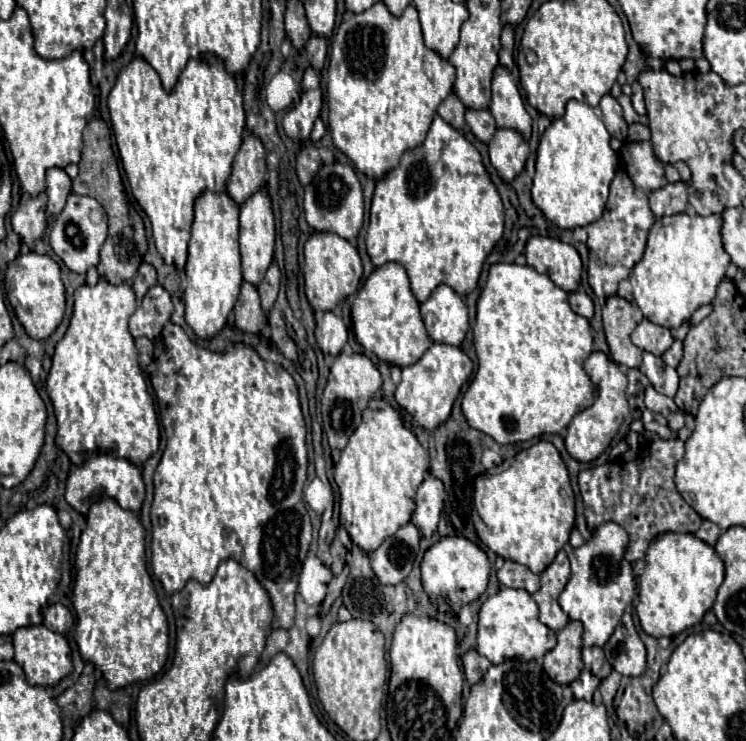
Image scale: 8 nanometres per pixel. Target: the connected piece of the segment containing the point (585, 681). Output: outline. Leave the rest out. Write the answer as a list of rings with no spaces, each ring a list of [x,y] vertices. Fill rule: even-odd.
[[[584,670],[584,672],[570,684],[570,688],[572,688],[576,700],[592,700],[592,694],[594,694],[594,690],[598,688],[598,684],[600,684],[600,680],[598,680],[594,674],[590,674],[590,672]]]

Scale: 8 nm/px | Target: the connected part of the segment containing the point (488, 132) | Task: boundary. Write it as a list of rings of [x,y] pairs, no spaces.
[[[466,110],[466,124],[470,126],[472,134],[484,144],[488,144],[496,132],[496,122],[490,110]]]

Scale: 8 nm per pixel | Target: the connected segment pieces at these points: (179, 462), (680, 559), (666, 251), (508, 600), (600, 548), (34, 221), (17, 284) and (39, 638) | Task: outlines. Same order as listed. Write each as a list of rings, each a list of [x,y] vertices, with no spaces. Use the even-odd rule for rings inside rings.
[[[168,322],[164,326],[164,330],[156,338],[156,342],[158,342],[158,346],[154,350],[154,360],[146,368],[146,374],[150,376],[152,388],[154,388],[156,398],[158,398],[160,420],[162,420],[164,432],[168,436],[168,444],[166,444],[166,450],[162,454],[162,460],[160,460],[153,478],[154,495],[152,514],[150,514],[152,516],[152,544],[150,544],[150,548],[152,548],[152,572],[162,582],[166,594],[170,596],[170,594],[182,590],[188,580],[198,580],[202,586],[206,586],[214,578],[216,568],[220,566],[220,562],[224,562],[228,558],[236,558],[252,574],[256,572],[254,574],[256,580],[264,586],[264,590],[270,596],[270,604],[272,604],[272,610],[274,610],[274,618],[272,618],[270,628],[272,630],[276,630],[276,628],[288,630],[288,628],[294,626],[294,612],[296,612],[294,598],[296,598],[296,590],[298,590],[298,570],[300,570],[302,562],[308,556],[308,548],[310,548],[310,540],[312,540],[312,522],[310,522],[308,510],[302,502],[302,488],[304,488],[304,482],[306,482],[308,456],[306,456],[306,424],[304,424],[300,402],[298,402],[296,382],[292,380],[292,376],[284,368],[280,368],[278,374],[268,374],[268,370],[264,366],[264,360],[254,350],[250,350],[242,344],[228,348],[224,354],[214,354],[214,352],[204,350],[204,348],[198,348],[184,334],[184,330],[176,324],[172,324],[172,322]],[[226,532],[236,534],[236,546],[238,546],[238,550],[242,548],[242,552],[236,550],[236,546],[232,542],[234,538],[226,536]]]
[[[666,532],[658,536],[646,552],[646,566],[640,574],[640,602],[636,614],[642,630],[654,638],[674,638],[692,628],[712,608],[722,580],[724,562],[712,546],[704,544],[694,534]]]
[[[674,214],[654,222],[648,232],[648,242],[642,260],[632,268],[628,280],[634,300],[644,318],[664,328],[678,328],[694,310],[714,300],[716,288],[726,274],[730,256],[720,240],[720,216],[688,216]]]
[[[500,588],[498,594],[490,596],[482,608],[480,608],[480,620],[478,620],[478,646],[476,650],[486,656],[492,664],[502,664],[510,658],[522,658],[522,660],[538,660],[548,650],[552,650],[556,644],[556,634],[544,626],[538,620],[538,604],[532,600],[532,596],[526,590],[512,590],[512,588]]]
[[[614,522],[602,524],[594,536],[580,548],[570,552],[572,576],[560,594],[560,608],[572,618],[584,624],[582,644],[586,648],[604,646],[620,622],[626,606],[634,596],[634,574],[630,562],[624,560],[624,550],[628,546],[628,534]]]
[[[38,194],[22,204],[10,218],[12,230],[22,238],[22,242],[32,248],[36,240],[42,238],[46,230],[46,194]]]
[[[28,252],[18,256],[14,262],[8,264],[4,274],[4,288],[10,306],[14,308],[18,320],[22,322],[26,334],[34,340],[46,340],[56,326],[62,322],[64,316],[64,282],[60,274],[60,266],[50,256],[40,256],[36,252]]]
[[[28,626],[14,632],[14,660],[24,668],[26,680],[36,686],[54,686],[72,672],[70,646],[62,634],[48,630],[46,626]]]

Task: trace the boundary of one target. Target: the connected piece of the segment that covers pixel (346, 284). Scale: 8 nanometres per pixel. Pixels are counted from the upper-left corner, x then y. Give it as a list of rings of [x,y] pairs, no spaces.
[[[316,232],[304,246],[304,292],[314,312],[330,312],[340,306],[348,294],[358,290],[362,278],[362,262],[358,250],[336,234]]]

